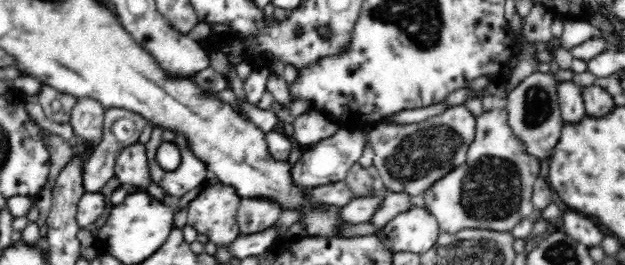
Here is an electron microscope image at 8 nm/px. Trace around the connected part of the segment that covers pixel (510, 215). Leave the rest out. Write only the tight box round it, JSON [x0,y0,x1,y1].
[424,104,540,235]

